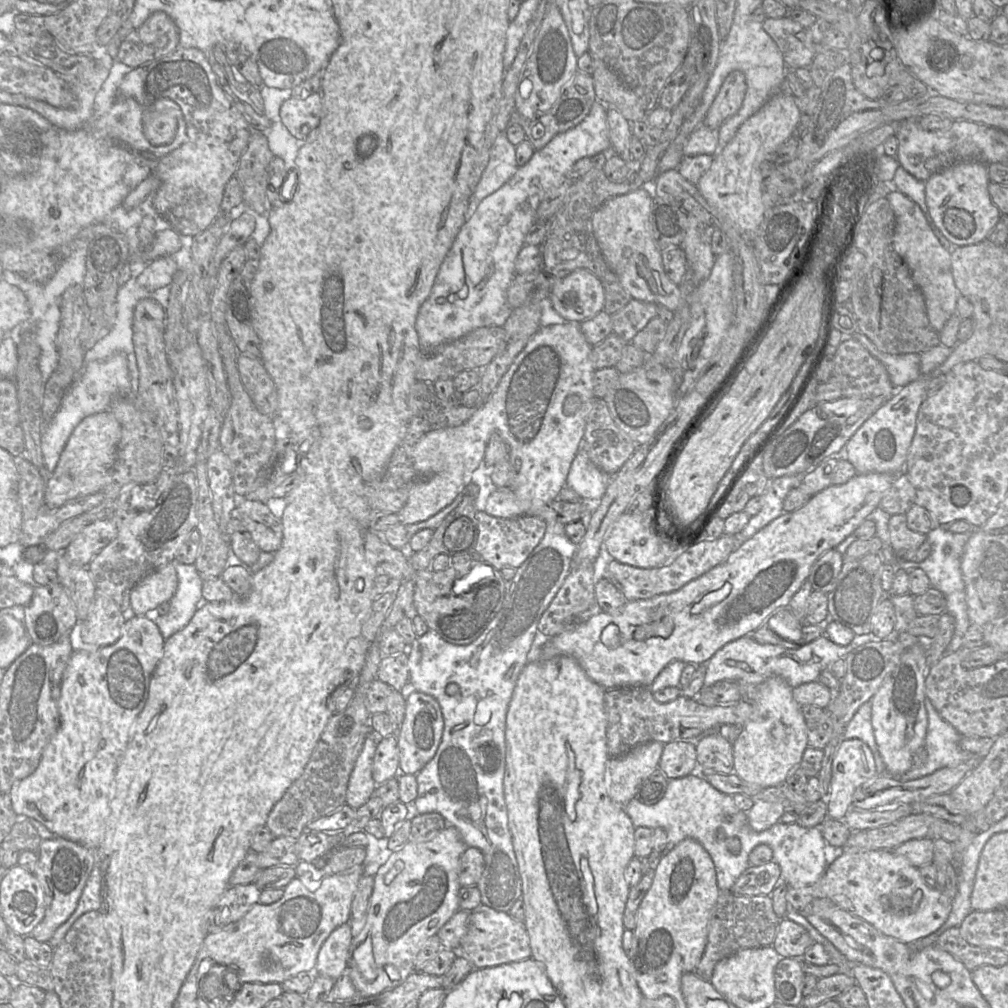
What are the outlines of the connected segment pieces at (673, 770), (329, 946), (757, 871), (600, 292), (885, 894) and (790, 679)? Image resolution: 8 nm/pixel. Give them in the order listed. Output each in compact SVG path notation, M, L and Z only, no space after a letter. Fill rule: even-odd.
M674 740L664 745L659 768L668 779L697 773L698 762L694 741Z
M348 922L335 928L319 949L314 973L333 979L335 984L346 973L351 941L352 934Z
M771 861L764 865L749 866L730 891L746 896L770 895L781 881L780 866Z
M579 268L553 283L548 301L567 321L581 323L593 318L604 309L605 295L601 281L591 271Z
M842 849L817 883L800 889L787 888L790 909L803 910L816 898L830 899L883 934L906 944L939 930L948 920L954 902L937 887L928 886L919 868L904 856L882 849Z
M868 633L855 635L849 645L840 646L832 642L826 635L822 635L800 648L791 649L773 644L760 644L750 635L747 635L727 643L709 661L702 663L706 665L702 688L711 687L715 682L721 680L745 681L749 684L758 685L772 676L783 678L791 688L795 688L804 683L817 682L823 670L830 670L830 666L835 661L844 659L855 648L868 642L879 642L881 640L883 639L873 633Z

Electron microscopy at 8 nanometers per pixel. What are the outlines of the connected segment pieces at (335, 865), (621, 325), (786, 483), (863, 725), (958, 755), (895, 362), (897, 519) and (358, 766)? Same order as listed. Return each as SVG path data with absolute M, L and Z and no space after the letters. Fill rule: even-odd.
M339 846L321 857L321 859L317 858L311 862L300 860L294 867L296 876L300 878L310 890L317 889L320 883L319 881L325 876L334 875L355 866L362 865L366 857L366 850L364 847Z
M632 298L621 310L611 314L613 333L626 342L658 316L658 305Z
M804 474L783 476L770 480L763 494L763 506L758 514L751 516L744 529L736 534L739 546L758 531L784 513L783 503L793 488L799 488Z
M871 703L862 704L850 722L848 723L843 735L843 741L849 739L860 739L871 749L878 774L884 774L884 762L879 752L874 731L871 723L872 710Z
M926 698L924 703L928 716L925 737L927 760L896 778L900 781L915 780L941 768L956 767L962 763L972 763L976 767L981 758L961 747L962 735L939 715L929 699Z
M860 331L855 332L851 337L861 343L874 358L885 366L891 384L898 392L921 376L920 353L887 354L879 351L871 340Z
M905 514L891 515L888 529L890 545L895 555L903 560L914 561L918 548L927 540L927 534L909 529Z
M373 732L366 737L351 772L346 793L346 804L354 810L364 805L372 797L377 786L372 777L372 765L377 744L381 738L379 734Z

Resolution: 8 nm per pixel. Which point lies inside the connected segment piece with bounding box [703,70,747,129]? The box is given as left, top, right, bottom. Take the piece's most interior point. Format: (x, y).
(729, 100)

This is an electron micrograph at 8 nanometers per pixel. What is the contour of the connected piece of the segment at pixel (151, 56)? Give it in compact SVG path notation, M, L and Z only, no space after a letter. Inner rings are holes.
M163 11L152 13L121 42L117 58L137 68L173 52L179 46L179 32L174 21Z

